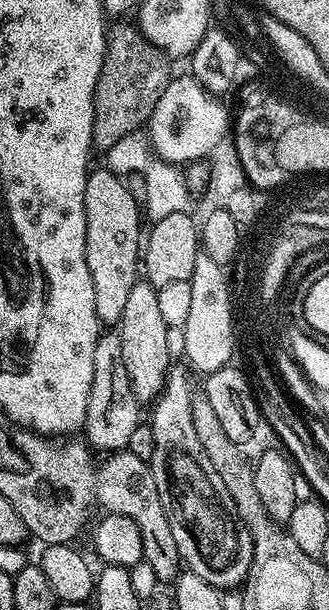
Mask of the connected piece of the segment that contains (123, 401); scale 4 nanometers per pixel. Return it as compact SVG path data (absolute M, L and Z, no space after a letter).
M111 329L104 330L99 336L93 353L93 385L89 389L87 416L82 426L82 430L87 431L86 442L99 453L114 453L126 449L133 429L137 429L141 423L139 410L141 410L141 404L129 385L129 373L125 373L125 357L121 357L121 341L118 334Z

